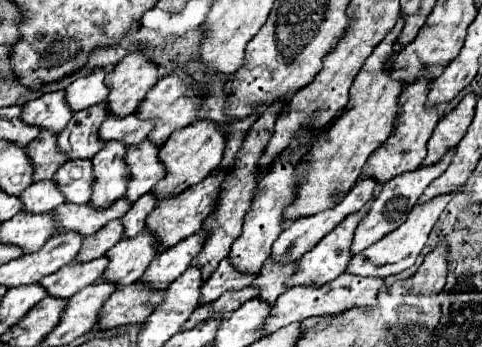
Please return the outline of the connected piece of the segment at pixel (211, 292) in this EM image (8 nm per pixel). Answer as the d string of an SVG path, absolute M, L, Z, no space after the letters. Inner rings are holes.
M222 260L220 266L216 268L216 272L212 274L210 280L206 280L206 284L202 286L202 304L210 304L214 300L218 300L224 292L228 290L242 290L246 286L250 286L250 282L256 276L252 274L240 274L232 268L230 260Z

